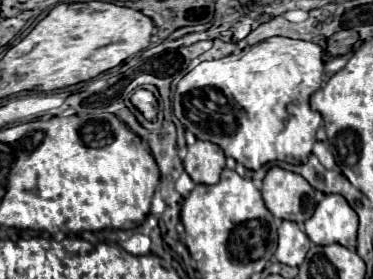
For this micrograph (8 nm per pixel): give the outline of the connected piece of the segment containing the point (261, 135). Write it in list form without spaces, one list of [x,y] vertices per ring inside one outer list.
[[[275,36],[263,40],[261,44],[245,48],[241,54],[231,54],[219,60],[201,62],[189,74],[181,78],[173,94],[173,112],[185,130],[193,132],[199,140],[209,140],[217,144],[225,156],[235,158],[249,170],[257,171],[265,164],[287,162],[305,164],[313,144],[315,134],[321,126],[321,114],[313,112],[309,98],[323,84],[323,50],[315,42],[293,40]]]

